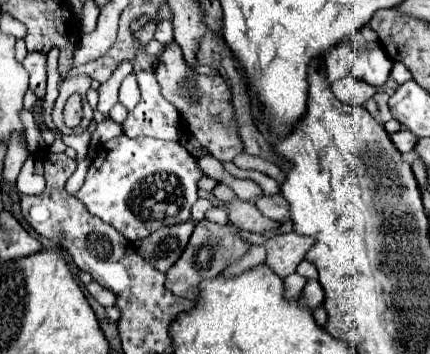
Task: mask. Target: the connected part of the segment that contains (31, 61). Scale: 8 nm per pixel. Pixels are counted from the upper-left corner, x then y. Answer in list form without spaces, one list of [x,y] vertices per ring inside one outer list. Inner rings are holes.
[[[28,53],[22,61],[24,69],[30,73],[30,91],[42,99],[46,95],[46,55],[40,53]]]

